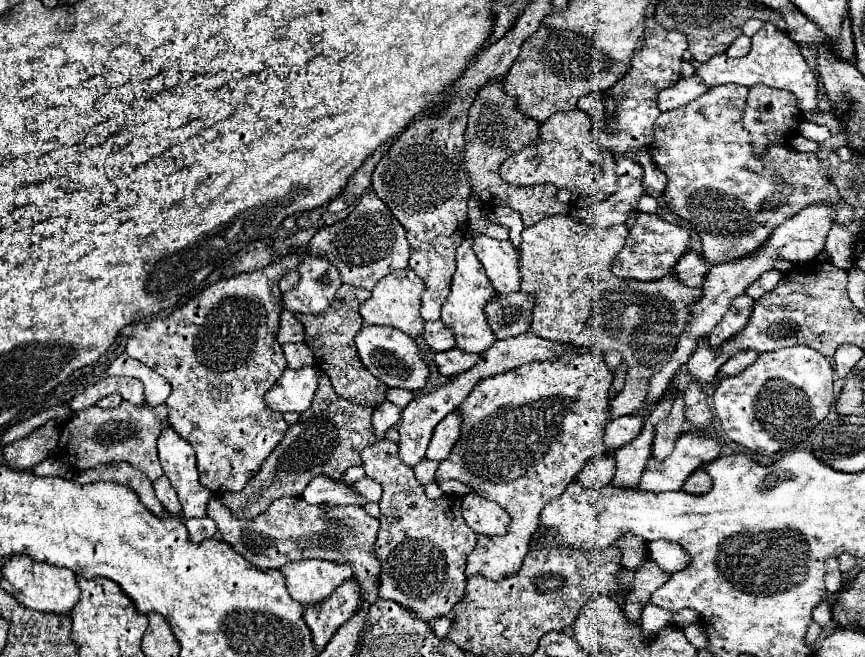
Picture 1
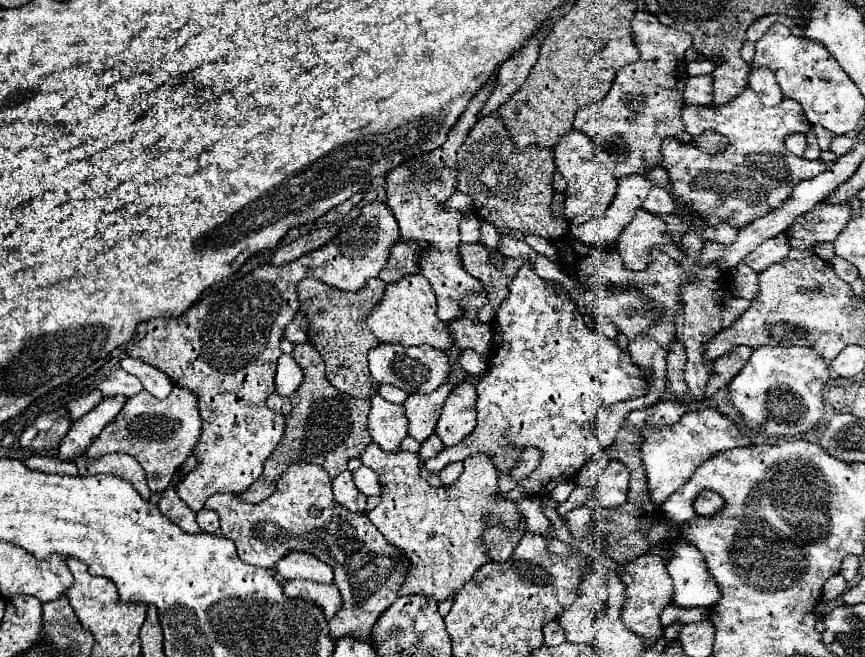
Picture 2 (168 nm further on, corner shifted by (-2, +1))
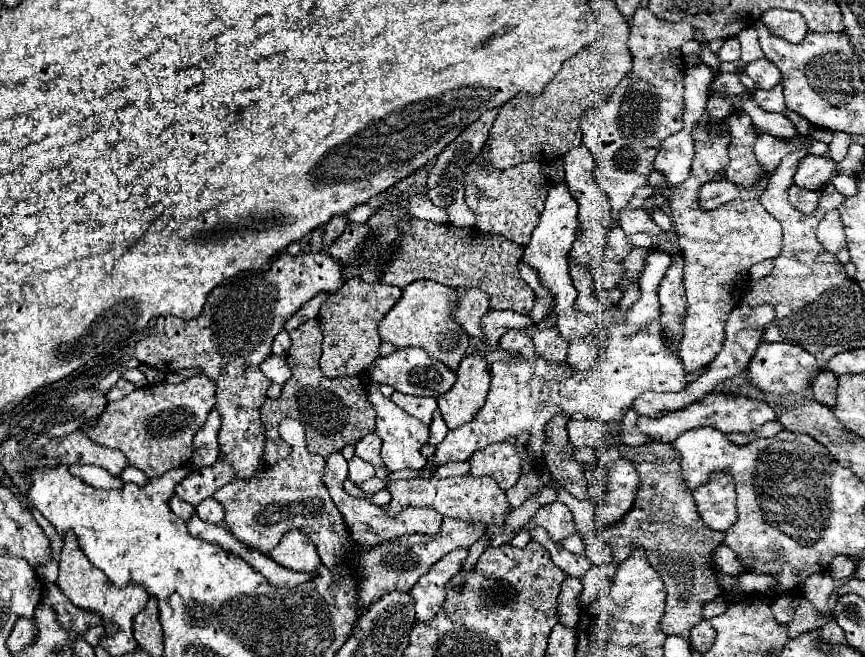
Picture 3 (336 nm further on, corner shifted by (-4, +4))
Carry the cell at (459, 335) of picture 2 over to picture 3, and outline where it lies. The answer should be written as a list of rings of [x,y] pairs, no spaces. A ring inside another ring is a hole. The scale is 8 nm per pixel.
[[[492,311],[482,319],[482,329],[486,333],[482,341],[488,345],[496,345],[498,339],[510,329],[524,329],[530,325],[532,325],[532,319],[528,315],[520,315],[516,311]]]

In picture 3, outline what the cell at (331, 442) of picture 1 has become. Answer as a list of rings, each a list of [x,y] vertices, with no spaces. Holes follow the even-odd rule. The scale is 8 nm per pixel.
[[[316,319],[306,321],[298,329],[290,333],[292,345],[288,349],[286,361],[292,367],[292,377],[282,385],[282,393],[278,399],[266,399],[262,405],[262,425],[266,431],[264,441],[264,461],[276,463],[290,453],[290,445],[280,439],[278,425],[282,419],[296,419],[302,421],[306,429],[306,443],[310,453],[318,453],[324,459],[334,453],[342,451],[346,445],[356,445],[364,435],[374,433],[376,425],[376,411],[368,401],[366,383],[370,385],[370,375],[360,373],[356,377],[338,377],[330,379],[324,377],[320,369],[320,355],[322,355],[322,331]]]

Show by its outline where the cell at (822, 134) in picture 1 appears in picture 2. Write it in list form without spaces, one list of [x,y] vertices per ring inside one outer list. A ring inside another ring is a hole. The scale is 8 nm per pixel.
[[[813,130],[808,131],[806,137],[808,140],[808,149],[804,153],[803,157],[808,160],[819,159],[821,149],[817,143],[817,138]]]

